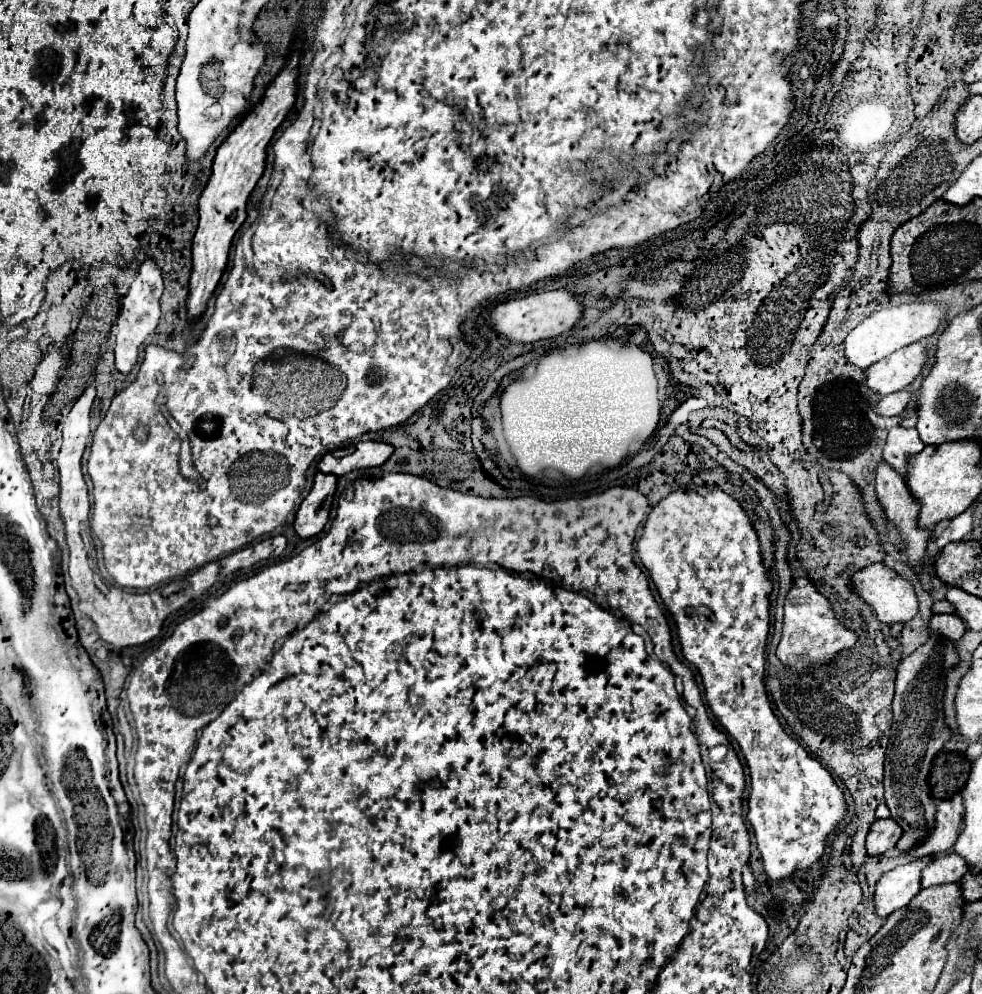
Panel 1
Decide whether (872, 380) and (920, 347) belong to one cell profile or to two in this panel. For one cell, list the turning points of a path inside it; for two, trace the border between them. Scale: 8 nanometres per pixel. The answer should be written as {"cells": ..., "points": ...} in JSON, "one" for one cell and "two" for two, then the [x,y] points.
{"cells":"one","points":[[896,363]]}

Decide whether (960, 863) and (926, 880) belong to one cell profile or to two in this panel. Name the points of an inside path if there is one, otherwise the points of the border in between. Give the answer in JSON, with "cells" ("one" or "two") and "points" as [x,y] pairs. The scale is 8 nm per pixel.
{"cells":"one","points":[[944,869]]}

